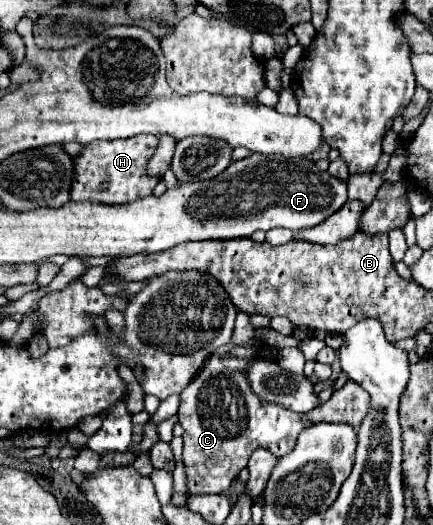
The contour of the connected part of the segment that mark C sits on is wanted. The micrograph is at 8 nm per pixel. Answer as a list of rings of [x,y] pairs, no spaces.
[[[214,352],[180,394],[188,492],[222,494],[230,488],[236,474],[246,468],[248,458],[256,448],[266,448],[280,458],[294,448],[296,432],[300,432],[300,428],[316,422],[348,422],[352,428],[358,428],[360,420],[368,414],[368,392],[352,380],[338,388],[328,402],[306,414],[296,414],[280,404],[264,402],[252,392],[246,378],[246,370],[254,360],[266,358],[262,354],[254,358],[238,358],[228,352]]]

